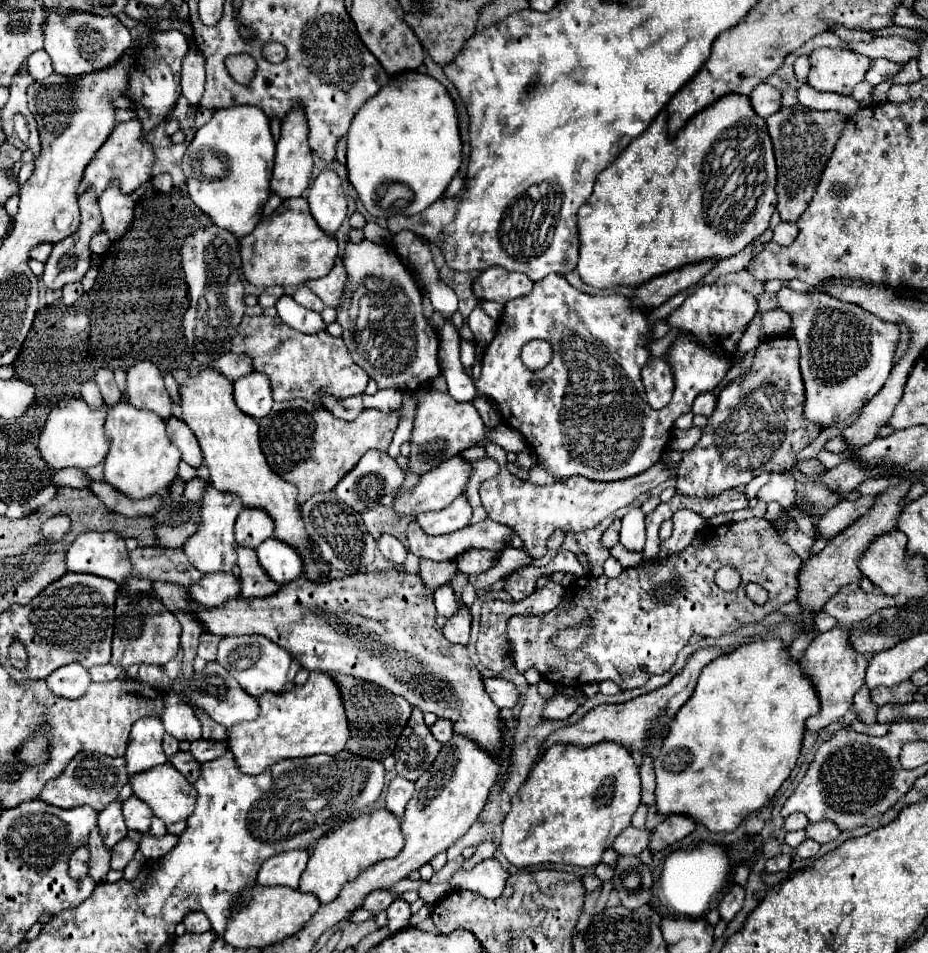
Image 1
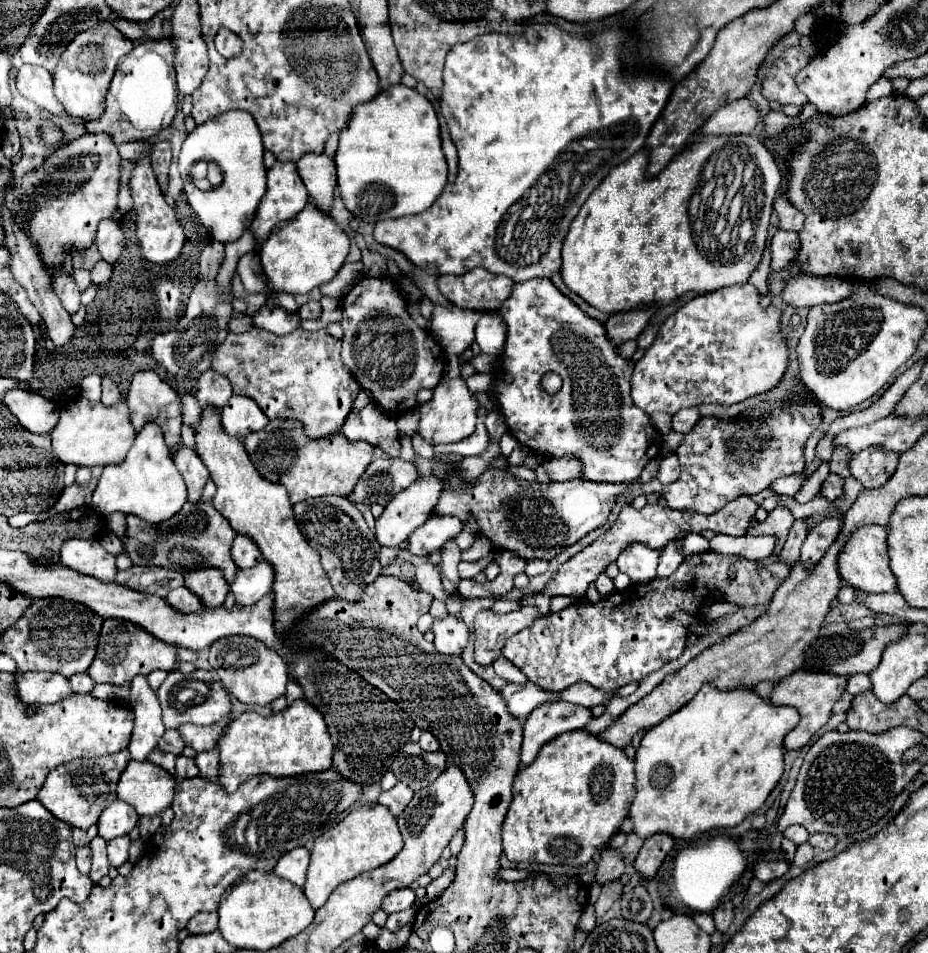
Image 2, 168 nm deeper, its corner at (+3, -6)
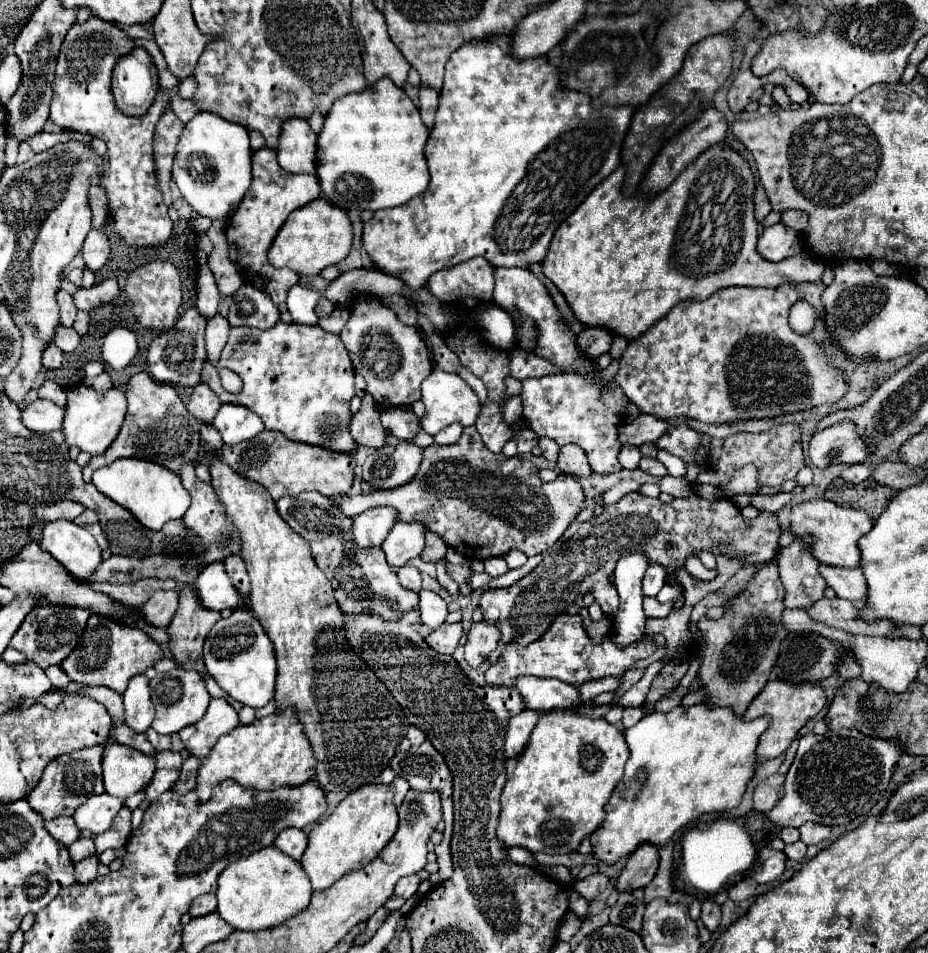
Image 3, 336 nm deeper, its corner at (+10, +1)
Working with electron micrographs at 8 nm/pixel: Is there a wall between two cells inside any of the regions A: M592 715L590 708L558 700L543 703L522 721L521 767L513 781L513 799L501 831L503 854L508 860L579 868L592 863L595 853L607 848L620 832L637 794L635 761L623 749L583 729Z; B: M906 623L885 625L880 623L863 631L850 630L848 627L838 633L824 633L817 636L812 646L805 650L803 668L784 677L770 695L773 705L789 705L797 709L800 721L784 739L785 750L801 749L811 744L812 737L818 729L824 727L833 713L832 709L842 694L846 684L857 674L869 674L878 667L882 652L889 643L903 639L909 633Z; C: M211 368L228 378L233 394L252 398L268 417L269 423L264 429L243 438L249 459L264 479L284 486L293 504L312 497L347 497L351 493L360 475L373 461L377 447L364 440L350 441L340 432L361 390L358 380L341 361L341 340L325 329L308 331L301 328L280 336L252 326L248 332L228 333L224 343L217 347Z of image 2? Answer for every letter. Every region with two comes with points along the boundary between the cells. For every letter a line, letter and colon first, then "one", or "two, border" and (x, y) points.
A: two, border (582, 729), (577, 728), (554, 736), (539, 749), (537, 755), (528, 764), (521, 767)
B: two, border (803, 668), (842, 674), (849, 679)
C: two, border (269, 420), (277, 417), (293, 418), (311, 438), (339, 432)

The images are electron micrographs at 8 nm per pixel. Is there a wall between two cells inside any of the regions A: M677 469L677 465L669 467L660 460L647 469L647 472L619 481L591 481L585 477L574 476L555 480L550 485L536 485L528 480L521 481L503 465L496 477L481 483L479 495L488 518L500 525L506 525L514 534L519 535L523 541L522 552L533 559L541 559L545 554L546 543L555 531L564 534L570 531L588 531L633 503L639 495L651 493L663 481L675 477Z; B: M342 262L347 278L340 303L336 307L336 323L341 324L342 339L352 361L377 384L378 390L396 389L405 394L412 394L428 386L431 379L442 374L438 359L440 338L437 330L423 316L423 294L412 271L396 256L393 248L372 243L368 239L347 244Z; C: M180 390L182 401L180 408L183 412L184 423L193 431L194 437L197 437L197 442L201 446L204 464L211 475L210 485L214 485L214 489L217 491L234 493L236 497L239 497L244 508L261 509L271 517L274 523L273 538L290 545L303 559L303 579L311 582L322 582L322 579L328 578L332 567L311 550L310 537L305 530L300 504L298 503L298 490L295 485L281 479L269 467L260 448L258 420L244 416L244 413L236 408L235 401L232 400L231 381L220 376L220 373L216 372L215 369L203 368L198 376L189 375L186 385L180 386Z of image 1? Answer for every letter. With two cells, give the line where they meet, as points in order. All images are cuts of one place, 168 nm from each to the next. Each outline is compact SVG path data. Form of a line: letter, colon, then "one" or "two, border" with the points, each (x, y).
A: one
B: one
C: one

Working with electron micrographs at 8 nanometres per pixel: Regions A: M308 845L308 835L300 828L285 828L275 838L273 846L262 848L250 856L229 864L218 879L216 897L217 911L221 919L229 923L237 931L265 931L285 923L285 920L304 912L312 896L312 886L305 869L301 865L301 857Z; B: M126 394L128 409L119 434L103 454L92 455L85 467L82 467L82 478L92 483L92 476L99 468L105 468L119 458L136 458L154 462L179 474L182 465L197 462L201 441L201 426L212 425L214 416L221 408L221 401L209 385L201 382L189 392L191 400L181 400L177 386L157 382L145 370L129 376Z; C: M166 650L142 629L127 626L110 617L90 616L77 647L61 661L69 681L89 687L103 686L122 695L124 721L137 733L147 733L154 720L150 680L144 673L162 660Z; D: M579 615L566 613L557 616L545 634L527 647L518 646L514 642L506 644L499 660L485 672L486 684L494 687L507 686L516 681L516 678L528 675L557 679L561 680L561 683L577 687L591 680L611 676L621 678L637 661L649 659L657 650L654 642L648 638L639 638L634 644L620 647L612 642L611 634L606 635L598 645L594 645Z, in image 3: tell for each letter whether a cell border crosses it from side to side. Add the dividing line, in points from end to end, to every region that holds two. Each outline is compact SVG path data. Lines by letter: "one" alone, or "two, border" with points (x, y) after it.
A: two, border (273, 846), (287, 854), (300, 861)
B: two, border (186, 400), (186, 409), (202, 423)
C: two, border (143, 674), (136, 673), (128, 681), (122, 694)
D: one

